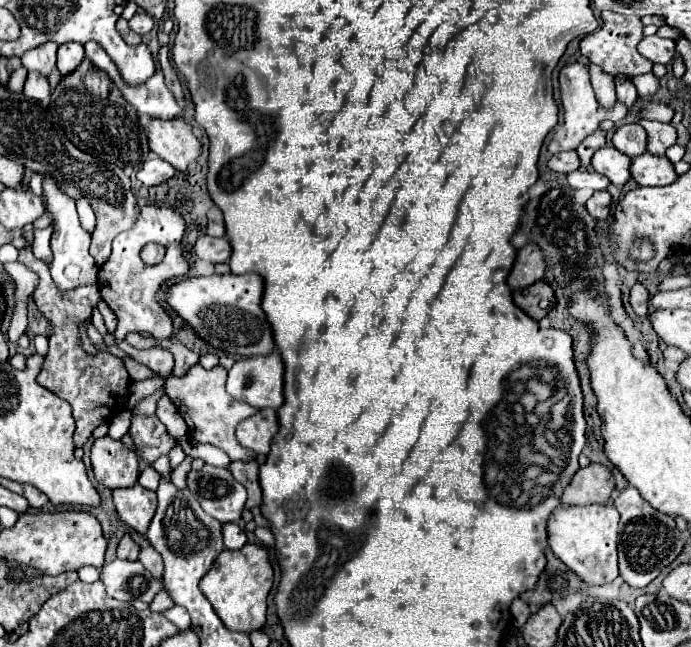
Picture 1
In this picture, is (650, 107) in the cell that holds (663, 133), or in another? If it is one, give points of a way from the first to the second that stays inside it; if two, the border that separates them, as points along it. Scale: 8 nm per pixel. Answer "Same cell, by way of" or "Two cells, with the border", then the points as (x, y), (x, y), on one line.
Two cells, with the border (641, 119), (657, 121), (661, 123), (671, 123)

